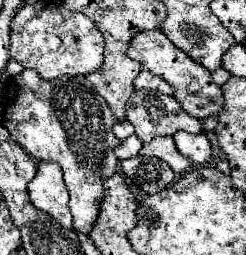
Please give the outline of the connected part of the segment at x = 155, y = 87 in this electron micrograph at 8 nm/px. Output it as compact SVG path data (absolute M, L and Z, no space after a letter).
M143 70L143 72L135 78L133 86L135 86L135 90L153 90L153 92L161 92L161 94L173 94L173 88L171 88L165 80L153 76L153 74L147 72L147 70Z

